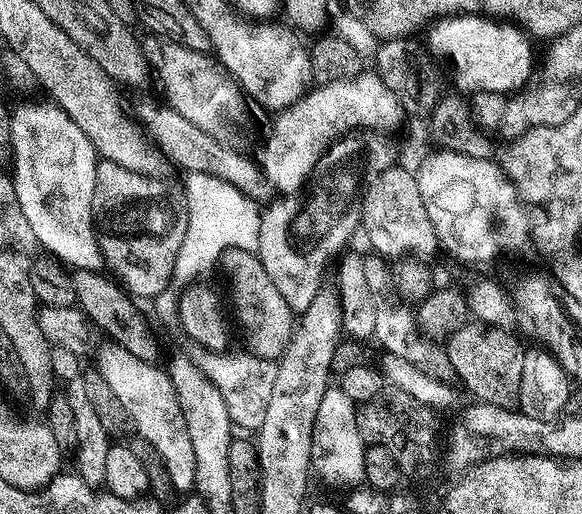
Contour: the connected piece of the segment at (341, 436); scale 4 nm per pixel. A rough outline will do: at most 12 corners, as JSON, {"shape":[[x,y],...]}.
{"shape":[[337,384],[317,408],[312,471],[365,479],[357,405]]}

